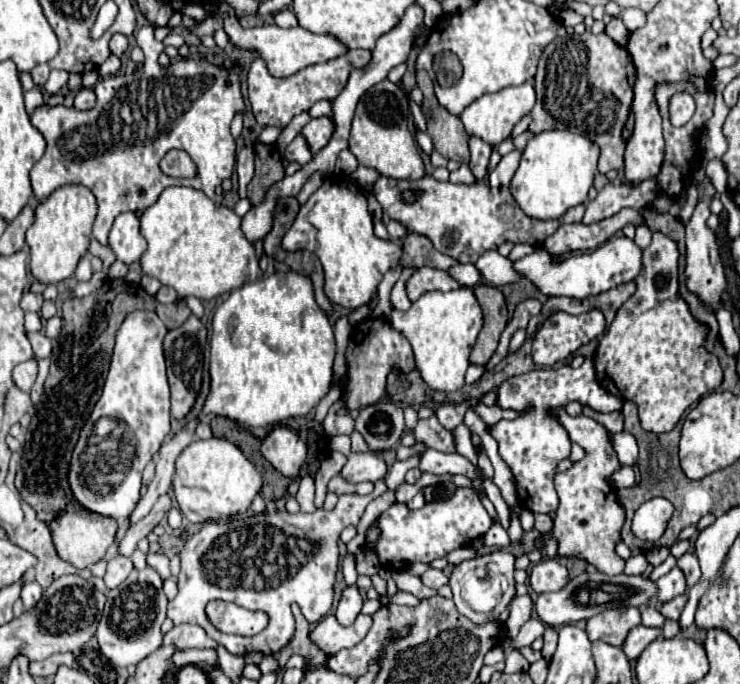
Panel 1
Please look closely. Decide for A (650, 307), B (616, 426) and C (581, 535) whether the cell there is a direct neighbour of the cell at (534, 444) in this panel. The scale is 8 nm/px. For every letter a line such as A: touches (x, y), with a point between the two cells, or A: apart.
A: touches (601, 385)
B: touches (599, 411)
C: touches (560, 423)

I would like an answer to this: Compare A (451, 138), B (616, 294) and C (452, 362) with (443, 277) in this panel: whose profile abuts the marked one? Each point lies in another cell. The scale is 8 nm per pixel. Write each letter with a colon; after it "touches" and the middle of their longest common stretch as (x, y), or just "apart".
A: apart
B: apart
C: touches (435, 290)

